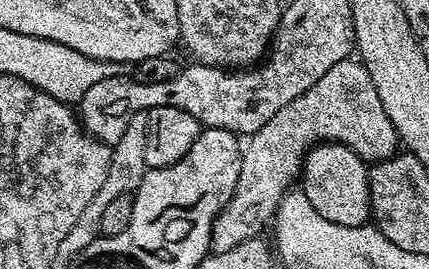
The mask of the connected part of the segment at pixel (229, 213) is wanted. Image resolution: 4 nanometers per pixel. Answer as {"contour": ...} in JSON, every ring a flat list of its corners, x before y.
{"contour":[[356,58,331,65,307,93,299,93,299,97,295,97,291,105,283,105,263,129,244,140,235,193,213,223,209,242,212,253,227,253,227,249,235,249,239,241,258,238,264,227,266,230,279,201,298,182,305,152,322,141,341,143,366,161,388,159,398,154,395,125,391,125,391,117,387,117,367,69]]}

